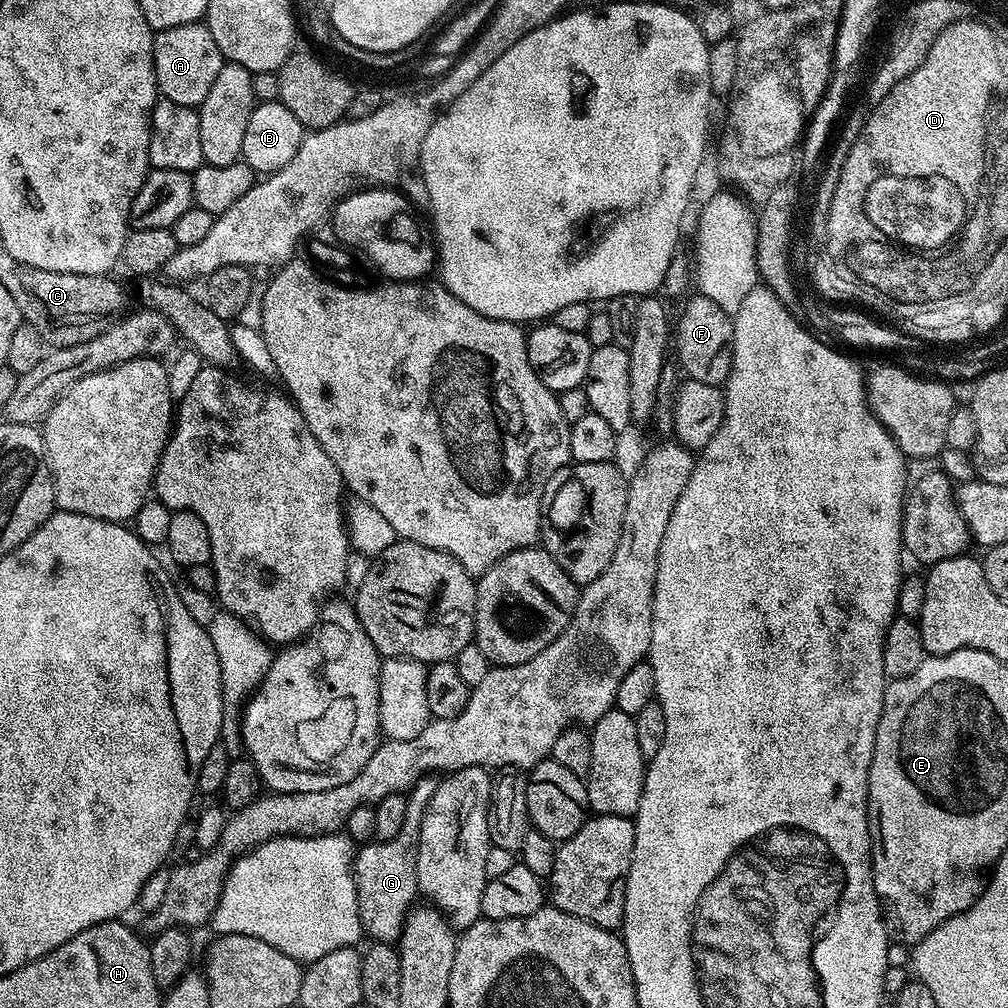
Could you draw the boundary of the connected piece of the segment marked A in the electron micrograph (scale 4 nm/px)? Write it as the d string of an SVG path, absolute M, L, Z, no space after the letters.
M197 22L186 26L161 28L153 35L152 49L159 95L170 102L178 102L178 106L199 109L206 93L210 91L210 85L214 83L214 78L218 78L218 70L222 70L226 63L207 23Z

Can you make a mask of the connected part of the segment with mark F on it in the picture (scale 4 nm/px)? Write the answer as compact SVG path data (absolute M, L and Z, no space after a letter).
M693 294L685 302L680 317L674 320L674 352L676 348L676 356L684 367L683 375L689 380L705 380L707 384L719 385L726 372L725 353L731 343L732 316L729 312L722 310L718 302L710 302L710 298Z

